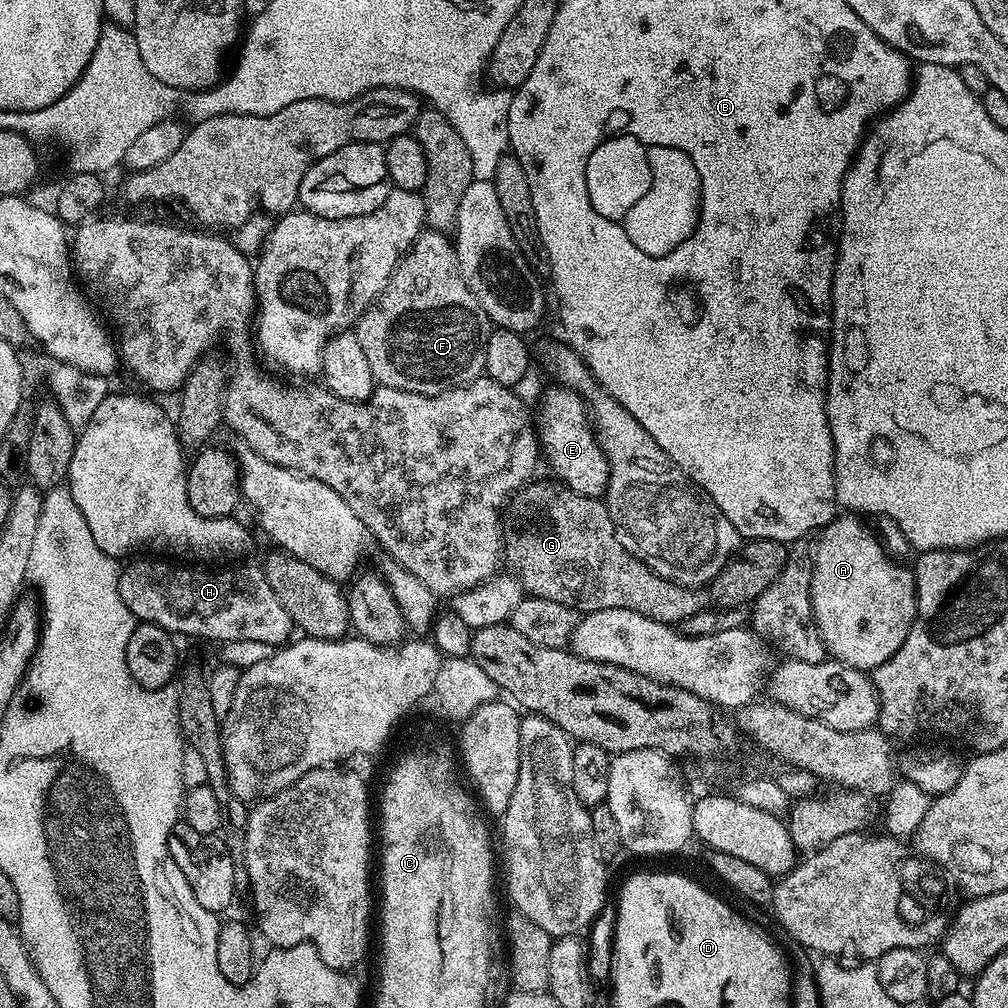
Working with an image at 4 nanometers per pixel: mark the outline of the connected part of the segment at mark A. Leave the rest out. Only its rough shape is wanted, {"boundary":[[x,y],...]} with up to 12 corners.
{"boundary":[[856,514],[823,525],[810,602],[827,655],[906,642],[916,579]]}

